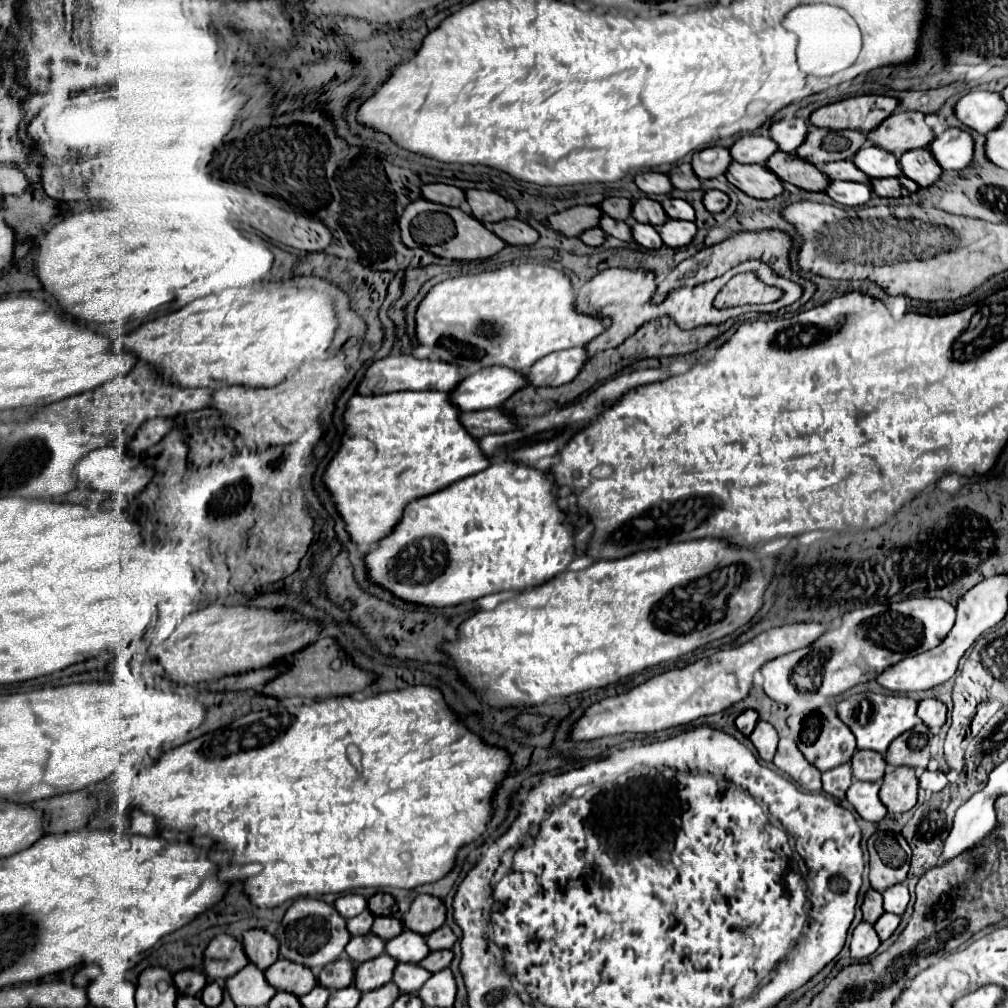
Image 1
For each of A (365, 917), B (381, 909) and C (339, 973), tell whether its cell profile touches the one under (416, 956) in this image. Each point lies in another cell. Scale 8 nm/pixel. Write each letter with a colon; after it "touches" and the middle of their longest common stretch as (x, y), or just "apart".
A: apart
B: apart
C: apart

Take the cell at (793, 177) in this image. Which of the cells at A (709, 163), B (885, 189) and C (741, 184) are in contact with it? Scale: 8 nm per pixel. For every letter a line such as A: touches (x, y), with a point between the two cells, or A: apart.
A: apart
B: apart
C: touches (773, 173)

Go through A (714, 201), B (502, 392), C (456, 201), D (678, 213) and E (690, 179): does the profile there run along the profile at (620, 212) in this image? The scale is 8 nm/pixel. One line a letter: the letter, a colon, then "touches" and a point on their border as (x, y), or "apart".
A: apart
B: apart
C: apart
D: apart
E: apart

